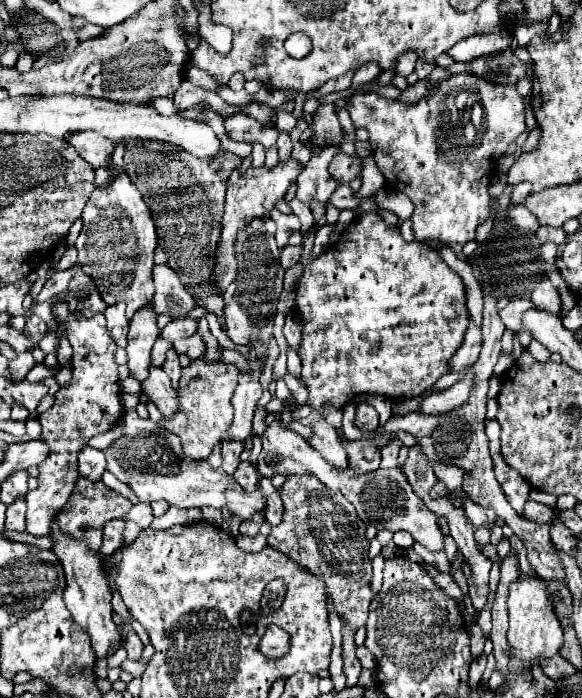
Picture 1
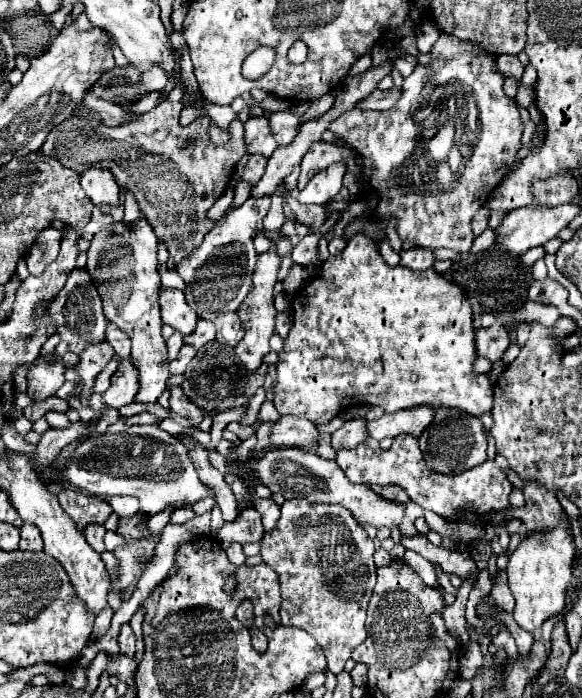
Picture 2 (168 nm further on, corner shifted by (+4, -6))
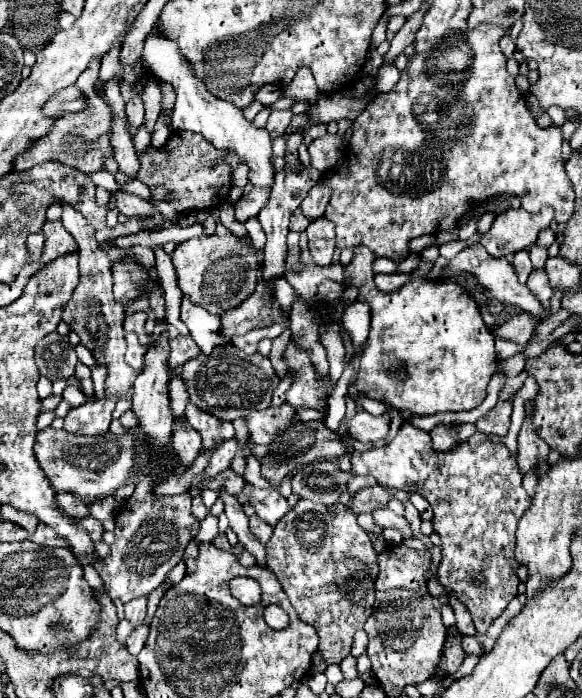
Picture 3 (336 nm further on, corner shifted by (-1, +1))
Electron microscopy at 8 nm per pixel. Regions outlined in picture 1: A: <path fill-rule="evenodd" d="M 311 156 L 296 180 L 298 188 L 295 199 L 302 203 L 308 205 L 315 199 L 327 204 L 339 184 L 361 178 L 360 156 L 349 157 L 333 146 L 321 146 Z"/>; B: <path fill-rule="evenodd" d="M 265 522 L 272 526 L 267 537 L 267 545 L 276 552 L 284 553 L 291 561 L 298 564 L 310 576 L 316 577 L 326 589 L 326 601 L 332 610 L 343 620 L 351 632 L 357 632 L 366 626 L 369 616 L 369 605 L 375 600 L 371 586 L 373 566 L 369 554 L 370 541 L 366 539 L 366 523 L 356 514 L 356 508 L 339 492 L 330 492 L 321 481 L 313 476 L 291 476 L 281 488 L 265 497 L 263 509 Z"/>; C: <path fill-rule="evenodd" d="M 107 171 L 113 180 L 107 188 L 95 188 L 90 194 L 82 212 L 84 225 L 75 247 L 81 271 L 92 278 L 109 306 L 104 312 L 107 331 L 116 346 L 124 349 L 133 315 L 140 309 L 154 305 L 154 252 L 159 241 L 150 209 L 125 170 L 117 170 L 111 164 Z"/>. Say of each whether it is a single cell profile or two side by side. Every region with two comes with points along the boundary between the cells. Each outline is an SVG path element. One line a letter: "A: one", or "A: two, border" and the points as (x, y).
A: two, border (340, 152), (329, 161), (326, 169), (328, 175), (339, 183)
B: two, border (279, 491), (283, 512), (281, 520), (272, 526)
C: two, border (109, 306), (114, 302), (120, 301), (124, 305), (124, 314), (129, 320)

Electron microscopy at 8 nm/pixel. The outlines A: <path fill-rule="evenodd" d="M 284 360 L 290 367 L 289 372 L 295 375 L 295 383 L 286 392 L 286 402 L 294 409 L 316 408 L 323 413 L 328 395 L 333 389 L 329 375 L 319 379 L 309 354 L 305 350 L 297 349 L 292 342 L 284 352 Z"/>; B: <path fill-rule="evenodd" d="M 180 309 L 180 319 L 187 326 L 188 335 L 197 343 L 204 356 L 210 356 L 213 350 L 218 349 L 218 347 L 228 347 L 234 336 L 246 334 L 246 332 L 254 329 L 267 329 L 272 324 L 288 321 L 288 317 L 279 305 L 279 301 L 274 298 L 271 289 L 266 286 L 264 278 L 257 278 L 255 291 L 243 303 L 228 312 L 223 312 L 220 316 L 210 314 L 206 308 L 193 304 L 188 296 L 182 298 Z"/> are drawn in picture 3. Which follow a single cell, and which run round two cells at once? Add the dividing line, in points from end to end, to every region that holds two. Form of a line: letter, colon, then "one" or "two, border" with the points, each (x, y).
A: one
B: two, border (220, 316), (222, 333), (231, 339)

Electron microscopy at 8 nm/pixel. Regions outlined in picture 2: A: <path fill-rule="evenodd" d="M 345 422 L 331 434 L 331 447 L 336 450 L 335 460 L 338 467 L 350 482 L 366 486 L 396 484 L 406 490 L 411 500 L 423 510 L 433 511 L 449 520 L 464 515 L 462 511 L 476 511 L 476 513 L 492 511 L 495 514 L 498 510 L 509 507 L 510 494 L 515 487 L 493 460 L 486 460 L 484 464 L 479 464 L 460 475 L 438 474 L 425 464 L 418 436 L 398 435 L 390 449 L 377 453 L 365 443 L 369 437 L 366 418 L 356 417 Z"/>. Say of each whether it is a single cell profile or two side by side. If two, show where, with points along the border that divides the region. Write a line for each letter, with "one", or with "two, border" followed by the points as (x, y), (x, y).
A: two, border (364, 443), (359, 443), (352, 448), (341, 447), (336, 451)

